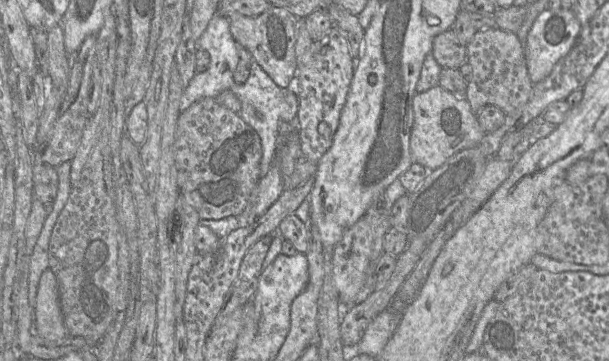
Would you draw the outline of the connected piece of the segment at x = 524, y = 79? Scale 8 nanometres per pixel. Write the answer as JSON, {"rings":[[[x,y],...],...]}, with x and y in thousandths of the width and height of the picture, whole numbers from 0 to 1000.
{"rings":[[[821,78],[787,80],[767,122],[767,175],[775,188],[775,216],[767,230],[767,280],[773,305],[782,319],[795,291],[811,291],[821,299],[831,319],[847,313],[867,283],[875,230],[867,208],[860,141],[847,91],[829,86]]]}

